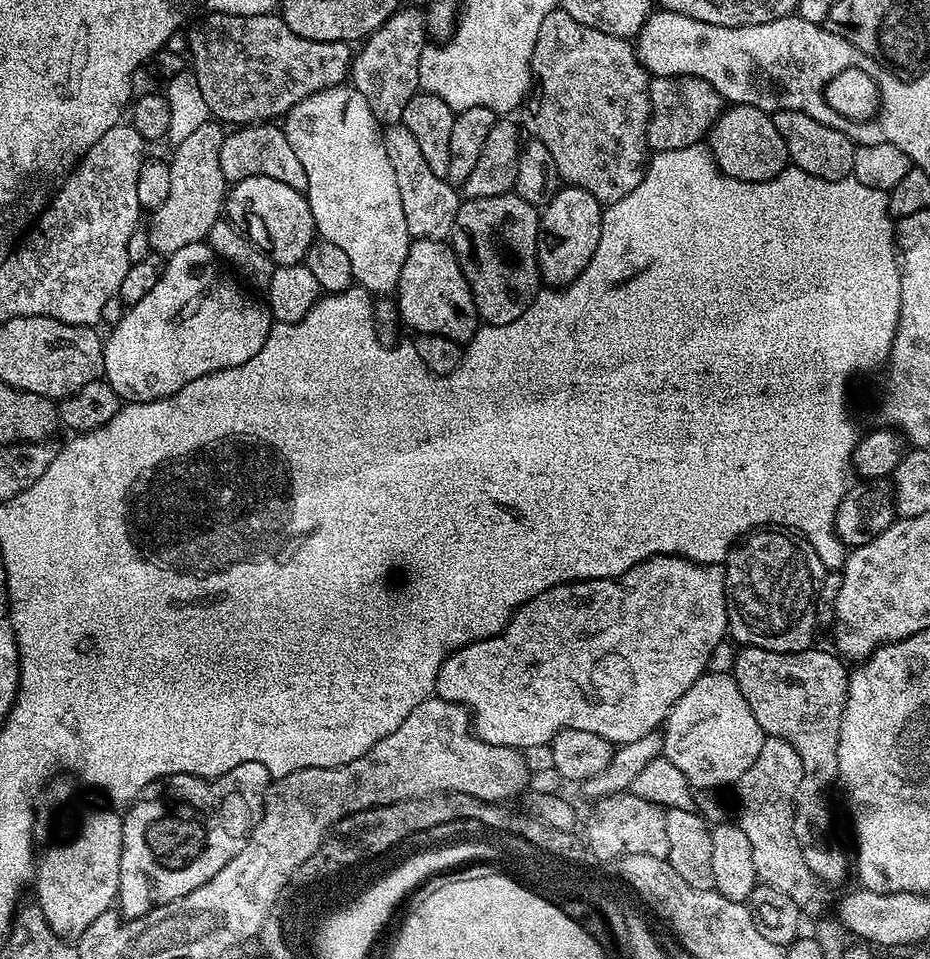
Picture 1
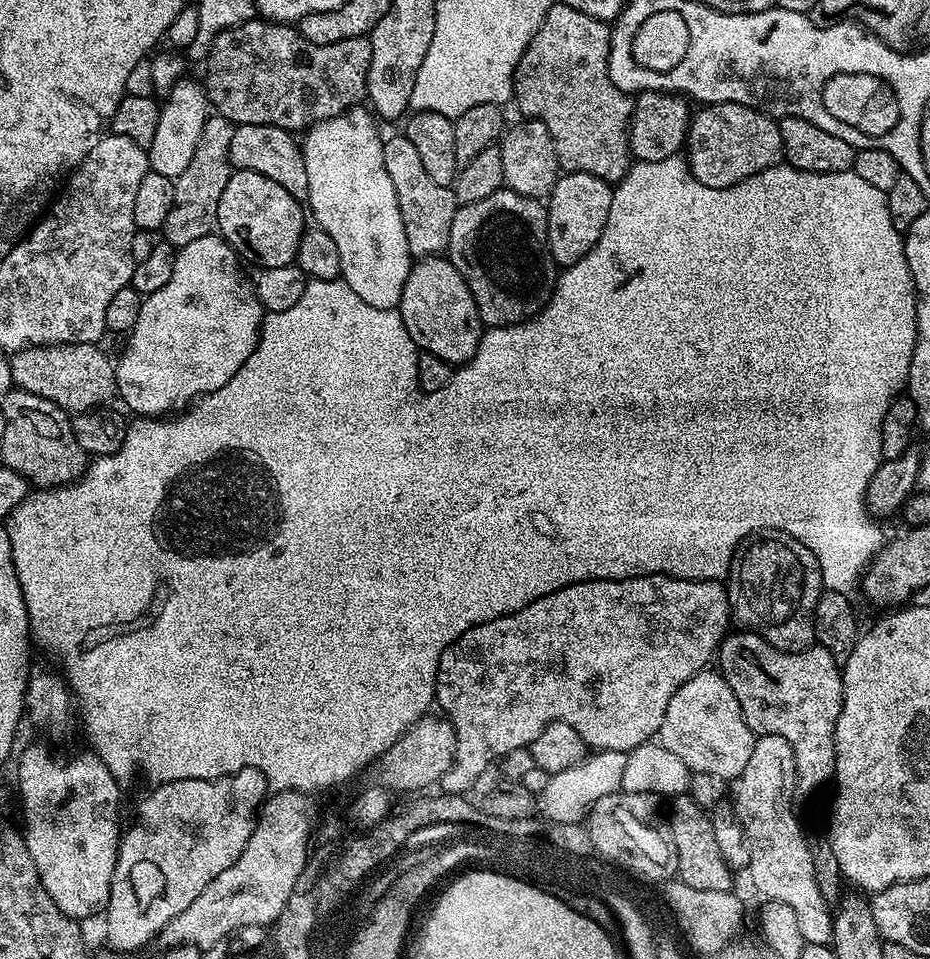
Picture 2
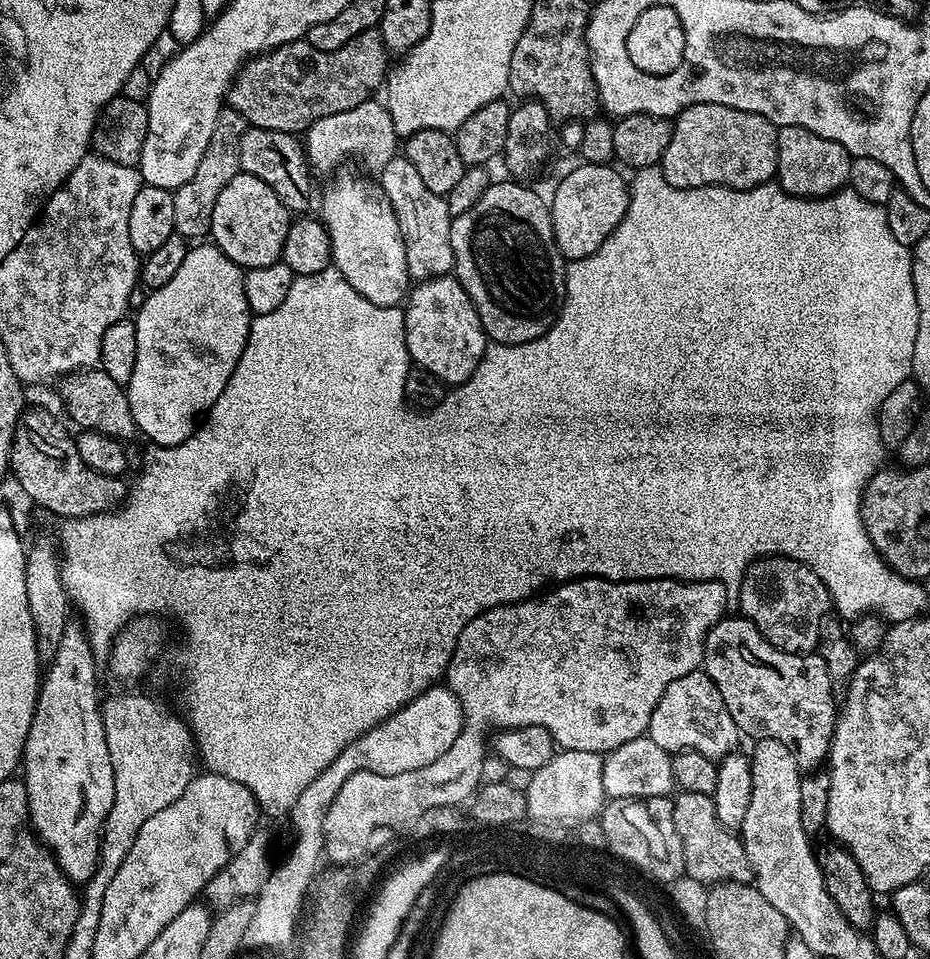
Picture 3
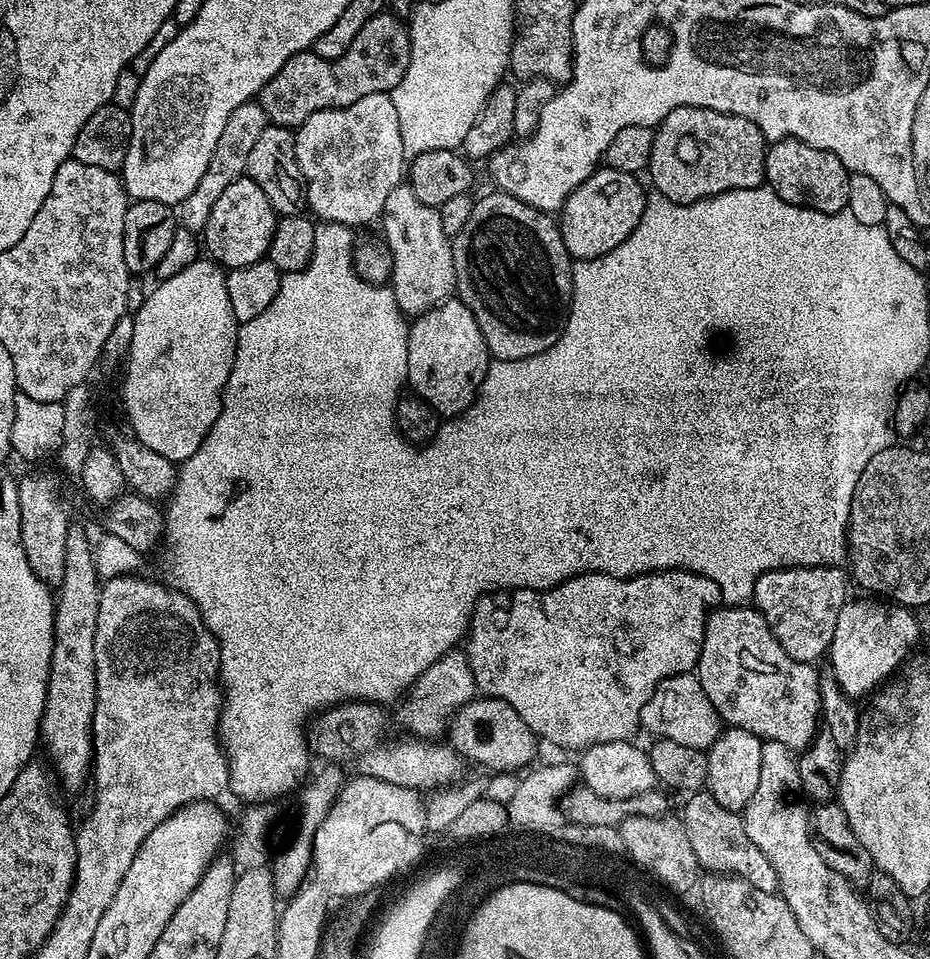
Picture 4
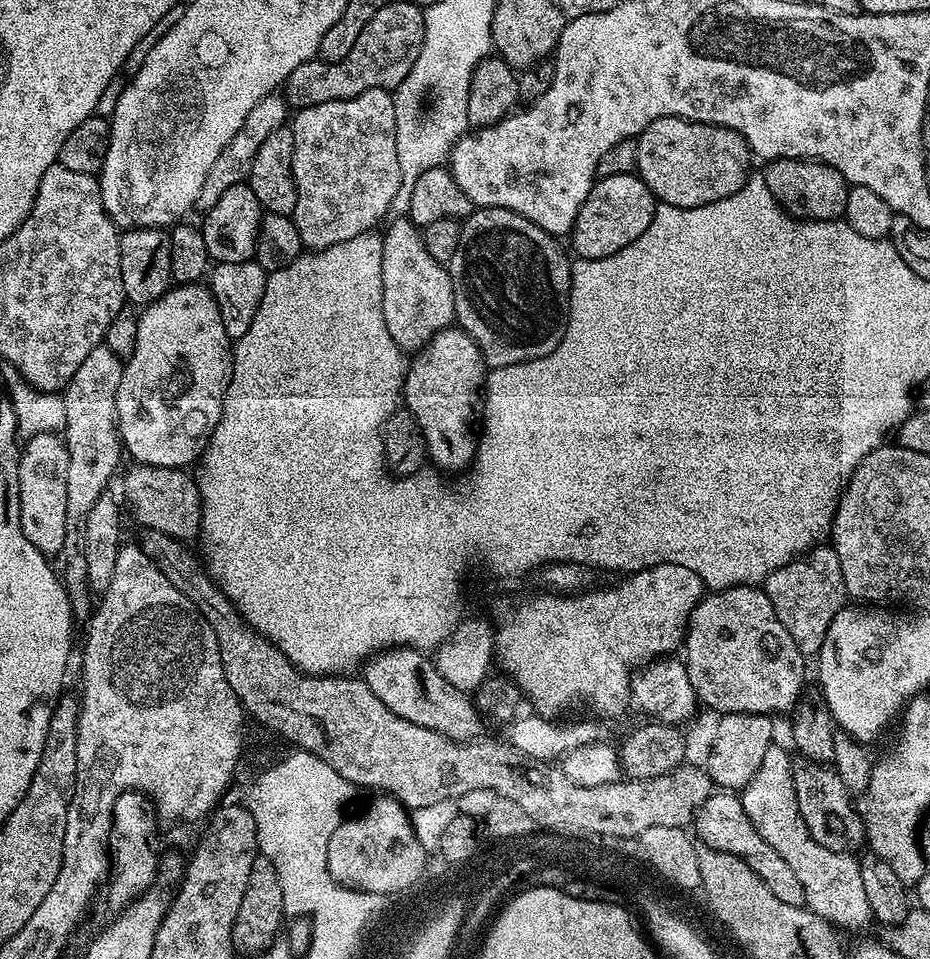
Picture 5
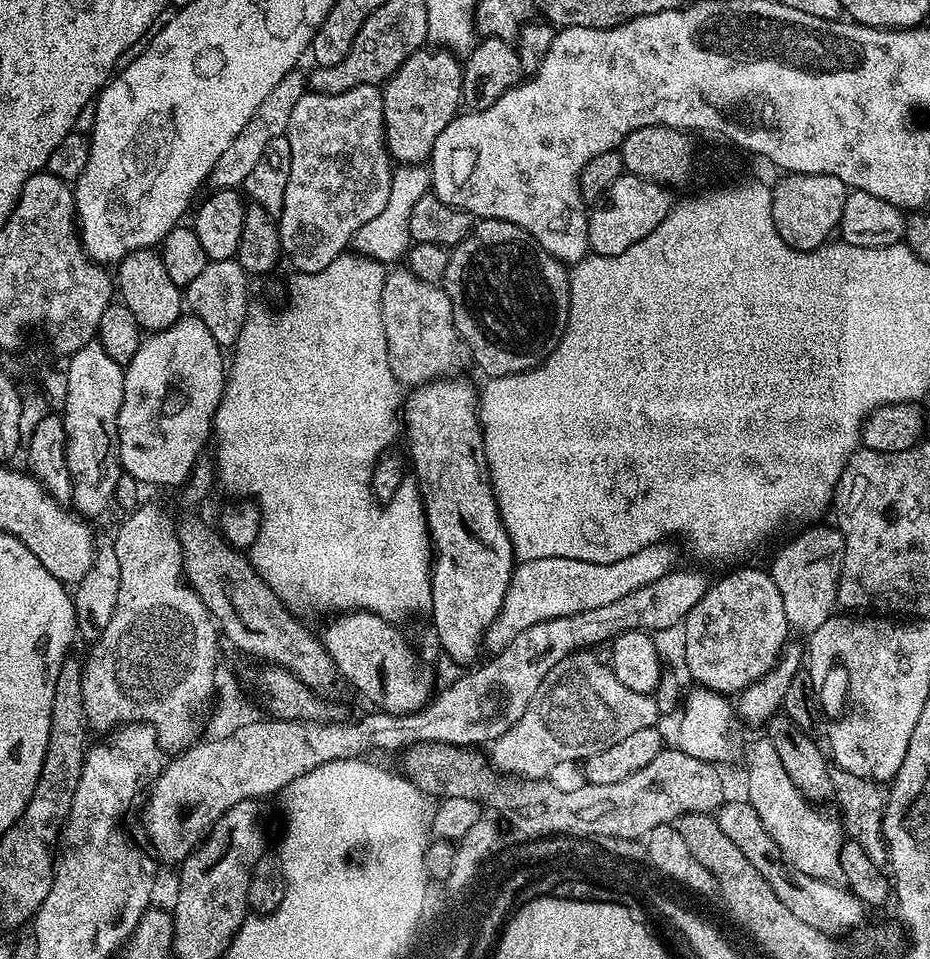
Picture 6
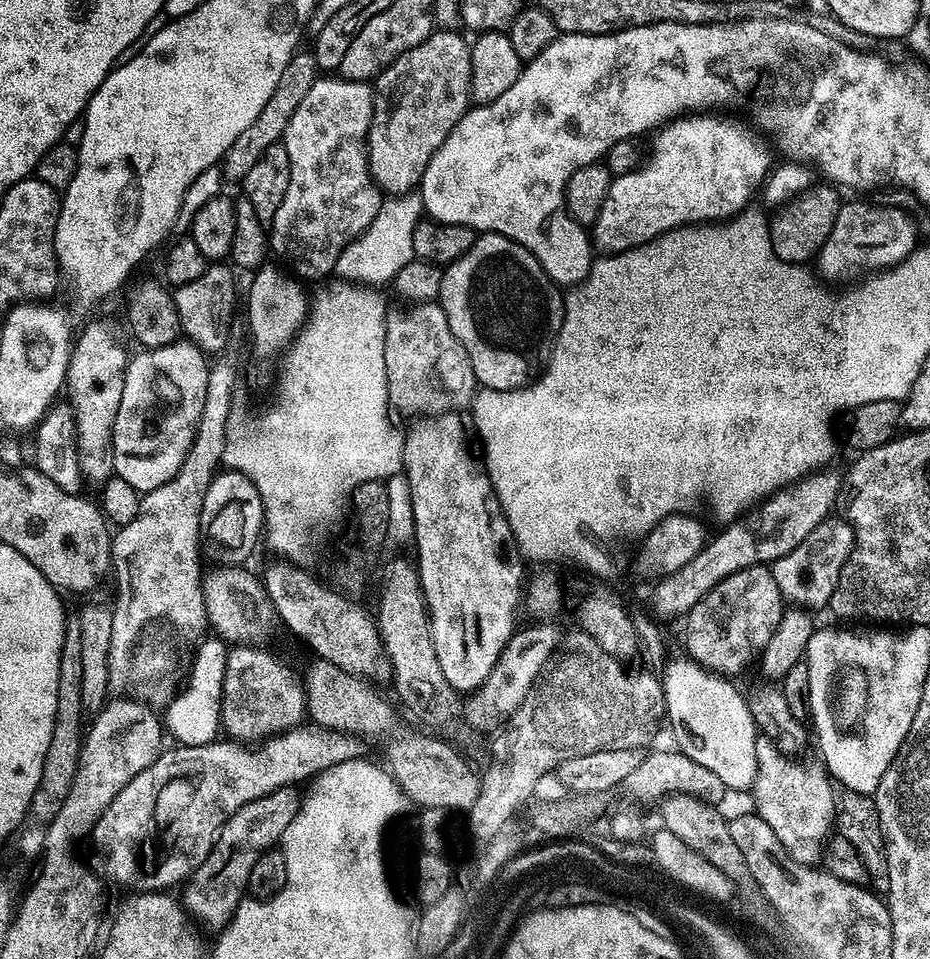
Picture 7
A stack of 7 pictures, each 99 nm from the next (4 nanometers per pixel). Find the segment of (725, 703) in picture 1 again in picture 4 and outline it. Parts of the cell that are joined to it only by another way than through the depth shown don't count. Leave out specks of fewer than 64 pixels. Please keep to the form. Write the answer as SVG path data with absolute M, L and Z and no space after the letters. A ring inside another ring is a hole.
M683 672L663 680L654 690L650 702L642 706L640 723L643 731L653 732L653 737L703 750L708 749L722 731L720 716L714 710L710 698L706 698L706 690L702 690L699 678L692 672Z

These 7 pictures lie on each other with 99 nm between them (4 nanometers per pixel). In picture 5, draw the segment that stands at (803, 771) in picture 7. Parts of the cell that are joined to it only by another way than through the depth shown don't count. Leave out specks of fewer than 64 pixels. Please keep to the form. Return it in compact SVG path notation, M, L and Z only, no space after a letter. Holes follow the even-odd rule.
M773 742L770 750L766 750L758 774L754 774L739 793L746 818L754 822L754 830L758 830L758 834L782 854L790 870L794 870L798 882L802 882L806 907L837 929L849 928L856 932L874 920L862 883L862 870L855 855L826 850L826 846L818 846L818 842L810 838L810 830L806 830L806 822L802 822L798 814L798 798L794 798L792 762L793 757L788 756L779 743Z

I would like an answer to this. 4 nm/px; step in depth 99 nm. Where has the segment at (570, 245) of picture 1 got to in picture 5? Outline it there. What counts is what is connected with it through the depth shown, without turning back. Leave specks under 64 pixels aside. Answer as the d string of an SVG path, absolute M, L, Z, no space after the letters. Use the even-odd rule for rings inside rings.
M636 174L619 176L602 176L593 183L586 202L582 202L582 210L578 210L578 218L570 233L571 251L581 260L606 258L610 254L618 254L638 234L643 234L646 226L656 213L657 199Z

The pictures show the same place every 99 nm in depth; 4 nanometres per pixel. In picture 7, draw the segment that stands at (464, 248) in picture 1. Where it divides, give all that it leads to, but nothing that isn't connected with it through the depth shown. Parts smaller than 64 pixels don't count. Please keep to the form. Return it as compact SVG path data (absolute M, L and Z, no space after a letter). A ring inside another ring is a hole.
M497 232L477 235L474 246L443 269L438 303L474 366L477 385L490 390L524 388L539 377L552 356L565 314L561 289L544 273L538 258L526 246Z

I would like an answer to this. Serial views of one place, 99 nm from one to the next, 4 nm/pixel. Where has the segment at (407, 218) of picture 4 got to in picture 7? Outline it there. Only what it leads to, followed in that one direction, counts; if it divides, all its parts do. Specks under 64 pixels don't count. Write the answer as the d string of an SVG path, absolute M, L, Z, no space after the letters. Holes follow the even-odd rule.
M429 302L409 309L405 316L388 320L384 339L386 390L391 411L412 418L463 413L463 408L465 411L471 405L478 385L462 342L454 338L454 330L450 330L450 322L446 322L439 303Z

